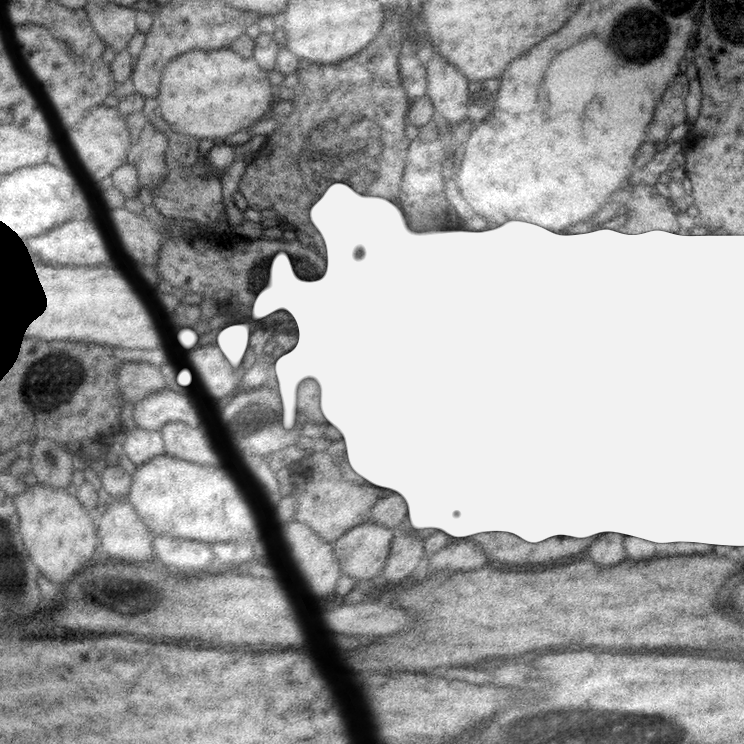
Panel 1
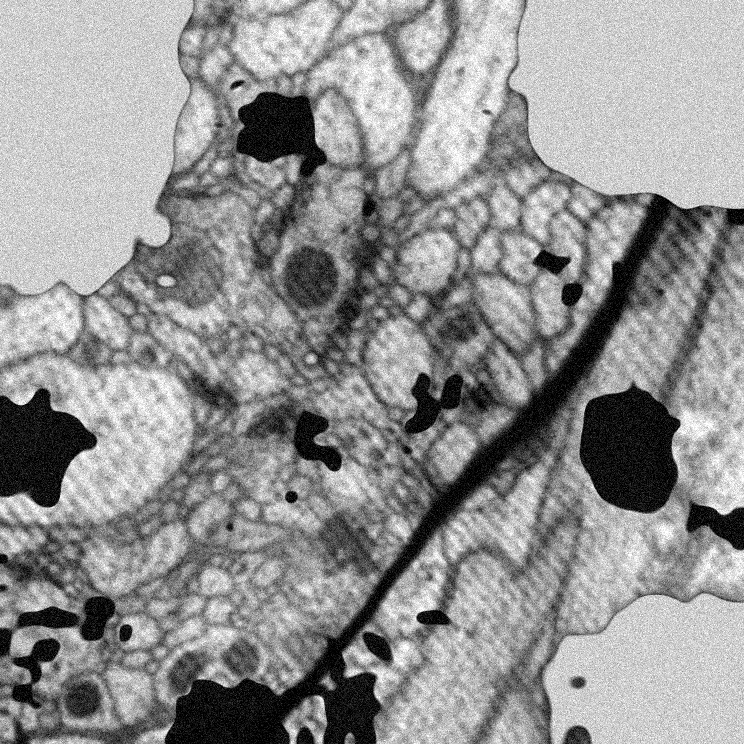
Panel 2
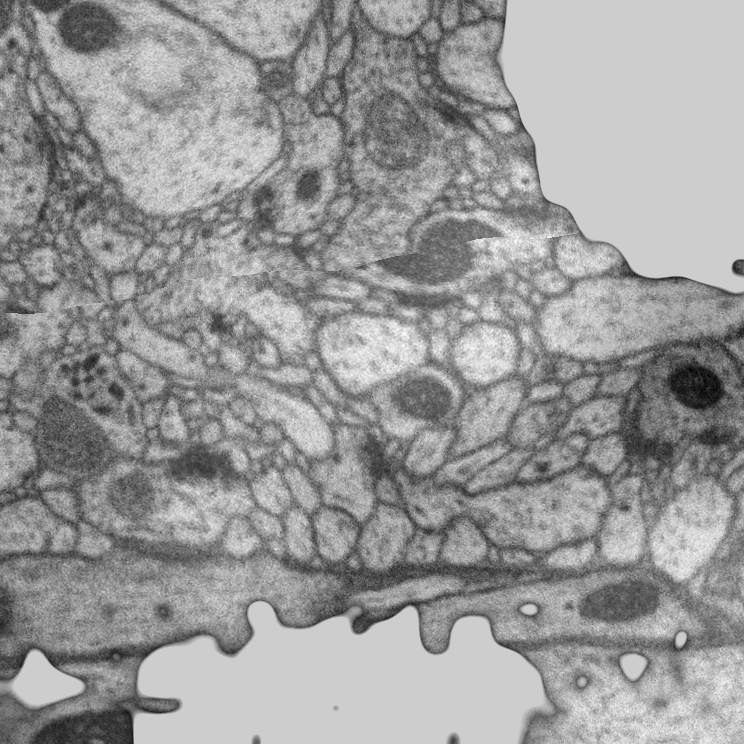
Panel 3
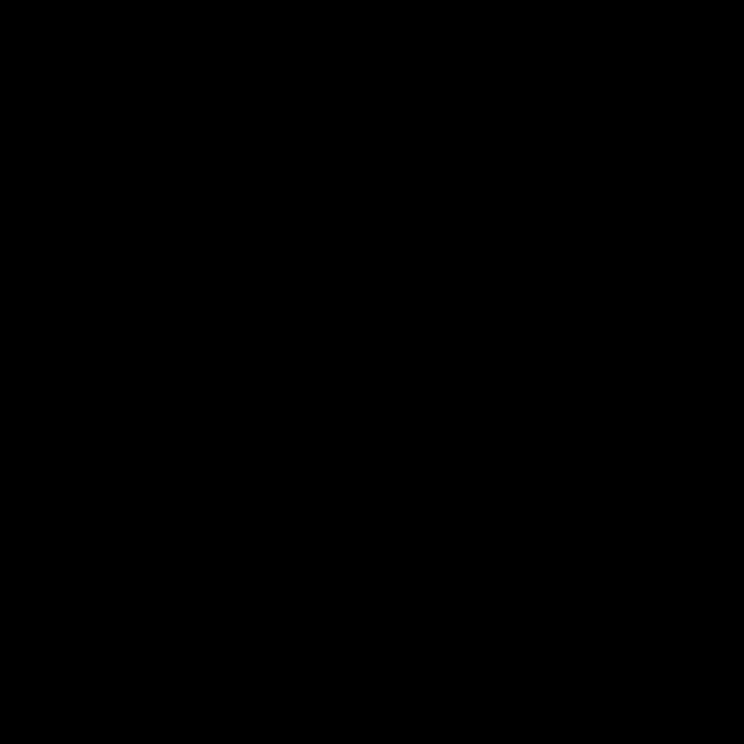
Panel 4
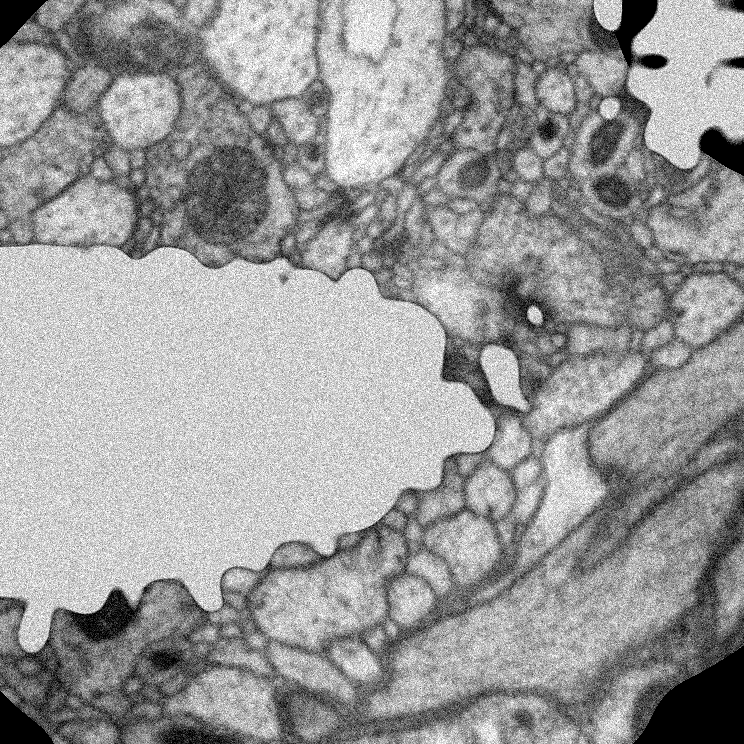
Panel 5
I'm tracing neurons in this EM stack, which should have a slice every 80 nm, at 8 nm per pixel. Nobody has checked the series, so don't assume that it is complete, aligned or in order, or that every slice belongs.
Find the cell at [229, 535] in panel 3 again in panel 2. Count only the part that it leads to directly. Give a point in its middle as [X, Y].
[508, 534]

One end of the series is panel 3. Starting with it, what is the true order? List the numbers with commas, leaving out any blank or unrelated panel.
3, 1, 2, 5

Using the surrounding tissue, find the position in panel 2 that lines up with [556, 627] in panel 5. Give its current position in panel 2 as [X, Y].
[608, 512]

